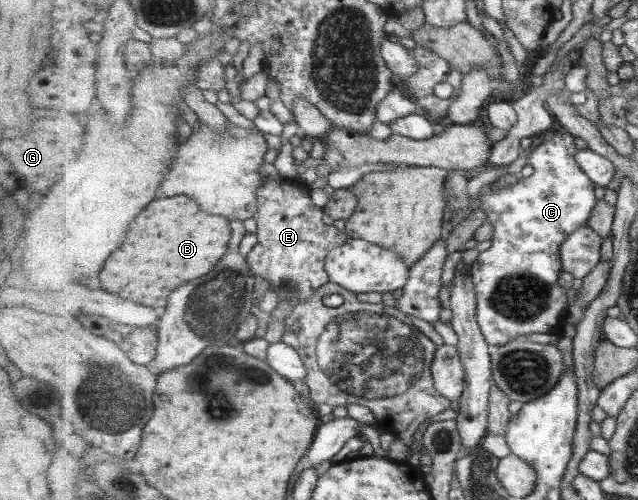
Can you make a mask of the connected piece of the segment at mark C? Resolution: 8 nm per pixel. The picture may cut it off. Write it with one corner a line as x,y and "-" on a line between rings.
569,132
548,135
548,138
545,139
540,146
537,146
530,154
529,164
534,168
533,174
526,178
520,177
515,184
496,190
496,192
491,190
490,185
486,185
481,189
481,208
487,213
488,220
495,226
495,235
491,240
491,246
484,252
479,253
477,259
473,262
472,272
478,297
478,322
480,323
484,336
493,348
496,346
507,345
507,343
511,343
513,340
522,339
522,337
531,335
531,333
550,333
558,335
562,331
563,324
567,322
566,311
568,311
568,303
570,303
570,301
568,290
560,284
560,277
564,272
560,247
577,228
588,225
588,221
592,218
593,210
596,209
598,202
597,197
595,197
596,183
585,171
583,171
583,169
581,169
579,163
577,163
577,152
579,150
580,149
575,147
575,136
571,135

